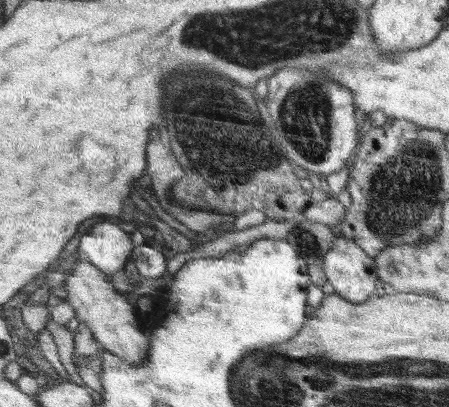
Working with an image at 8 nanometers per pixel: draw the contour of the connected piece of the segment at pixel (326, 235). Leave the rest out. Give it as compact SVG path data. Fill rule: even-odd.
M307 217L298 223L286 236L286 240L308 264L311 284L321 287L327 281L323 271L323 256L332 248L337 238L337 229Z

